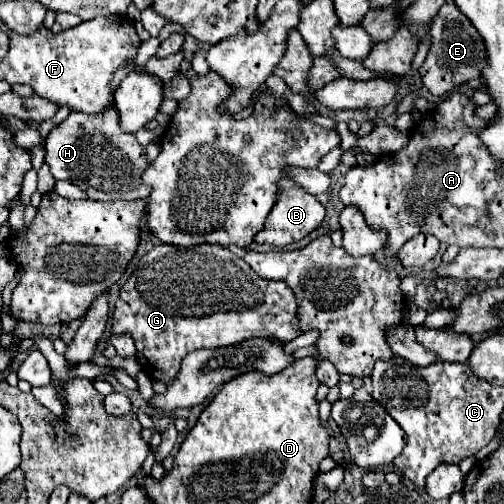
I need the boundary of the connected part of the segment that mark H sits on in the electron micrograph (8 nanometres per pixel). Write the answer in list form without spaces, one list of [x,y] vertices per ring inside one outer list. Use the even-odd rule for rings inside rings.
[[[110,108],[102,116],[70,112],[46,138],[46,164],[56,180],[68,180],[86,192],[90,200],[138,200],[150,196],[150,186],[142,184],[142,172],[148,168],[146,150],[134,134],[126,134],[118,124],[118,110]]]

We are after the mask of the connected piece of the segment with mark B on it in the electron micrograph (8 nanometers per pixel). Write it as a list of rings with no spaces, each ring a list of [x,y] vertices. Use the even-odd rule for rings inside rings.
[[[284,178],[282,180],[282,194],[278,196],[278,204],[272,208],[270,216],[266,218],[264,228],[258,232],[258,236],[254,238],[256,244],[268,244],[268,246],[276,246],[276,248],[284,248],[292,242],[300,242],[304,236],[308,236],[312,230],[316,230],[322,220],[324,220],[324,206],[318,202],[316,196],[308,194],[304,188],[300,188],[298,184],[294,184],[292,180]]]

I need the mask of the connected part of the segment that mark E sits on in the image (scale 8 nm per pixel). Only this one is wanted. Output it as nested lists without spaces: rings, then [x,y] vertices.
[[[446,2],[430,26],[432,34],[432,48],[424,60],[424,64],[418,68],[422,84],[428,88],[428,92],[436,98],[444,98],[450,90],[462,86],[464,82],[472,78],[480,78],[482,70],[488,66],[488,54],[486,44],[478,30],[472,26],[472,22],[458,10],[456,4]]]

